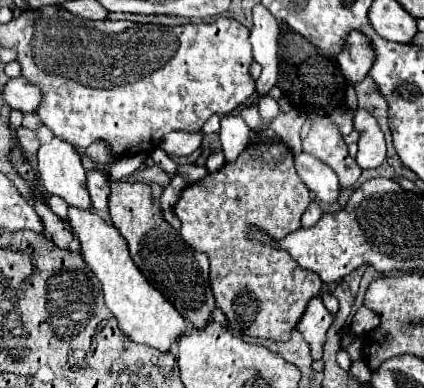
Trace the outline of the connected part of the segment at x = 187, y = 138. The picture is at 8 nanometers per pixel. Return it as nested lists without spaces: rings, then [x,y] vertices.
[[[171,132],[161,140],[159,148],[169,156],[189,156],[201,146],[201,140],[203,134],[199,132]]]

